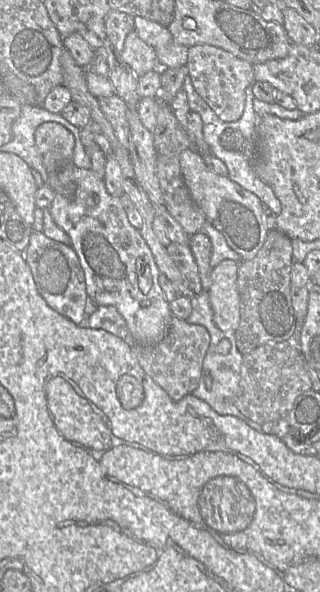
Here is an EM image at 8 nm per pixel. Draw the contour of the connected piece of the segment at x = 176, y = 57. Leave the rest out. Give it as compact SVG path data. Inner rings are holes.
M135 16L134 22L139 37L155 50L159 68L177 68L187 64L189 47L176 44L167 27L140 16Z

